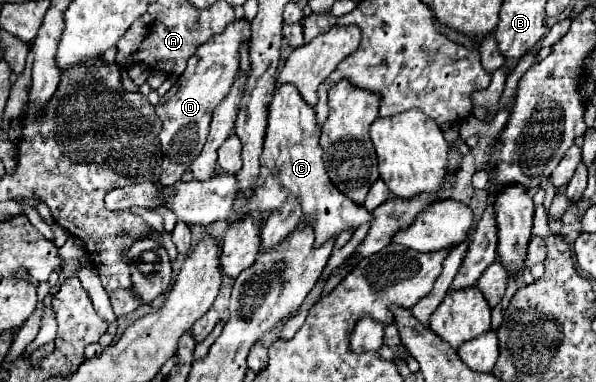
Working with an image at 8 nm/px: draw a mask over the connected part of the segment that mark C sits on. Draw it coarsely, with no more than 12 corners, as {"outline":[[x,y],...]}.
{"outline":[[276,88],[250,208],[288,196],[316,244],[372,220],[330,182],[312,106]]}

